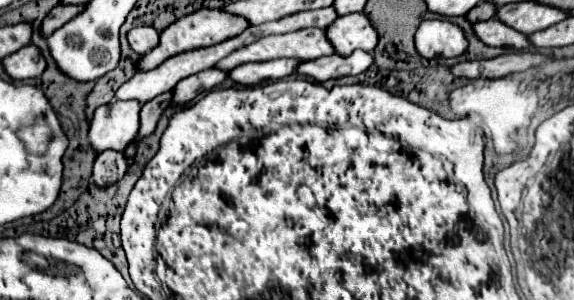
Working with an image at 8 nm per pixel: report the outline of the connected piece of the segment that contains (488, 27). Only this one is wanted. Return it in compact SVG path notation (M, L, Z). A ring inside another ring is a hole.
M494 18L486 22L476 22L472 26L474 36L484 42L486 46L496 46L496 48L510 48L510 50L522 50L528 48L528 36L526 34L516 34L508 30L502 22L496 22Z

